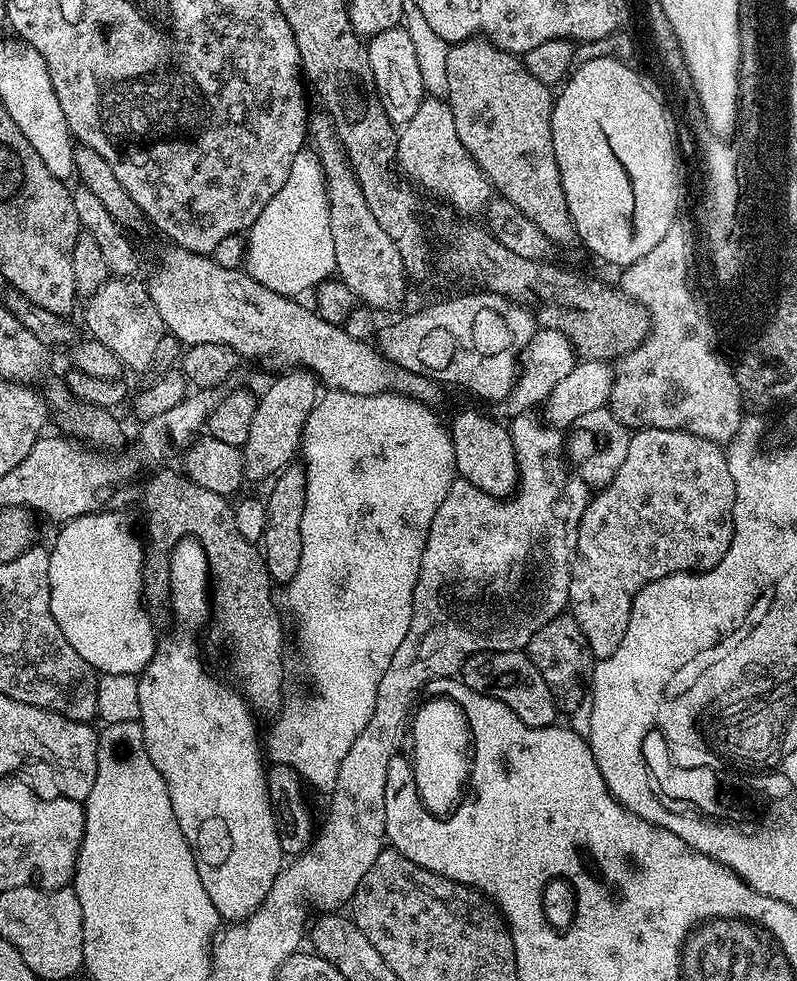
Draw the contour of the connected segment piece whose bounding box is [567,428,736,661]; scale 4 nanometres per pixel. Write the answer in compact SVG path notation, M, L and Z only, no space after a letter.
M642 428L633 431L628 437L626 459L618 466L618 474L610 483L603 485L600 492L591 497L582 514L582 522L578 526L578 546L576 557L572 560L572 577L570 578L570 594L568 595L567 611L582 626L582 634L586 634L586 642L590 642L590 650L597 661L608 660L618 646L622 646L622 634L626 634L626 622L630 622L632 600L647 586L651 580L661 580L673 576L675 572L692 572L707 570L722 562L726 550L730 550L732 541L732 515L734 514L734 478L730 478L728 453L721 445L710 438L700 438L698 434L690 434L682 430L662 430L661 428Z

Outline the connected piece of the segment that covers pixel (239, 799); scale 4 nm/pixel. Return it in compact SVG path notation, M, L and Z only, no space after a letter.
M168 636L156 645L156 652L150 658L150 662L144 671L138 676L138 705L141 710L140 725L144 731L144 745L146 754L150 754L150 762L158 766L158 774L166 782L166 790L170 794L170 806L174 806L174 818L178 818L178 826L190 846L190 850L196 859L198 866L198 878L202 878L202 886L206 894L210 894L210 902L214 902L214 910L218 910L221 921L243 922L258 910L258 906L270 894L270 886L278 878L280 869L286 863L286 857L280 845L280 831L276 829L276 816L272 813L272 803L268 798L268 774L266 771L266 759L262 751L262 740L256 737L256 720L253 709L239 691L227 688L224 684L216 684L216 680L204 669L200 661L200 652L196 644L188 636Z

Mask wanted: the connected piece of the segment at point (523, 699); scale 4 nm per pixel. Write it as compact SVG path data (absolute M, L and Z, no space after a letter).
M527 651L519 652L479 652L470 657L462 669L462 682L483 696L494 698L506 706L519 720L531 728L550 728L557 723L558 709L550 686L546 686L538 666L534 666Z

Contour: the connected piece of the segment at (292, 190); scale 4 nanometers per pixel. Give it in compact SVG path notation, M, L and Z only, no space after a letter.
M305 150L294 158L286 186L266 202L266 210L258 214L248 229L243 267L253 282L289 298L303 297L303 292L311 293L317 284L335 273L328 182L315 151Z

